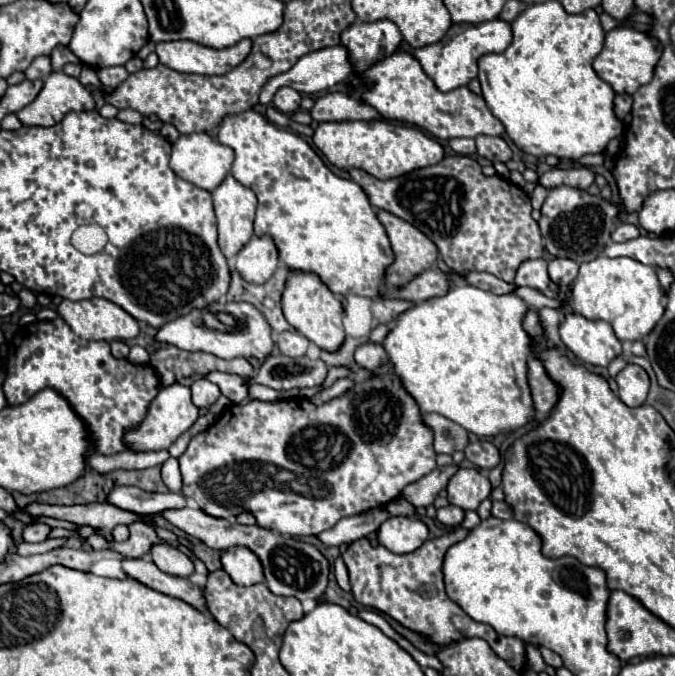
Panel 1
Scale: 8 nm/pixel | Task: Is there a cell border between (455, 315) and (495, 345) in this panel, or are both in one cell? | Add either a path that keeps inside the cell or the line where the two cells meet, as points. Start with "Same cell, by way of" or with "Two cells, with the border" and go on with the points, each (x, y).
Same cell, by way of (471, 317)

